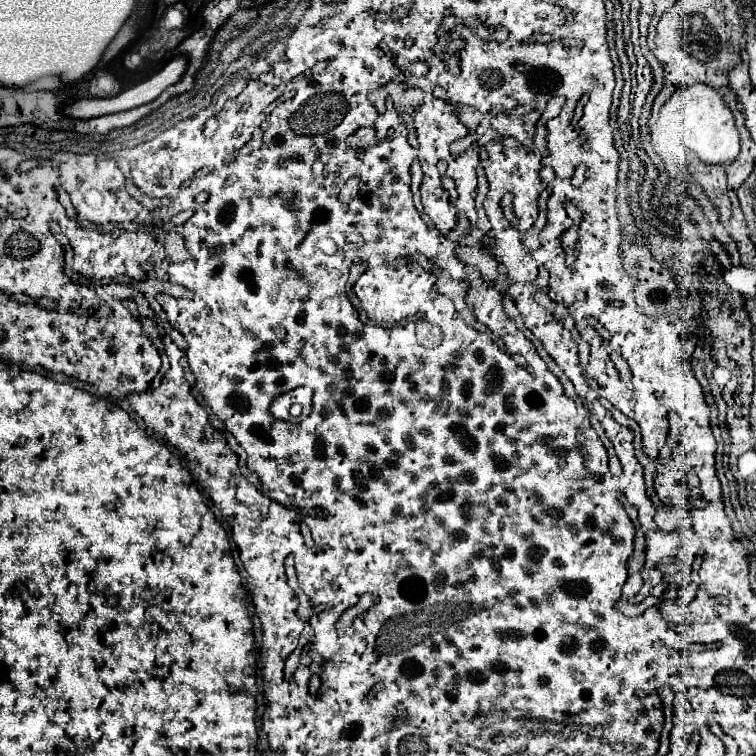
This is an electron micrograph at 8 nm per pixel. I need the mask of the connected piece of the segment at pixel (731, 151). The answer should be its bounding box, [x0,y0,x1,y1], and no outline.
[650,83,740,165]

